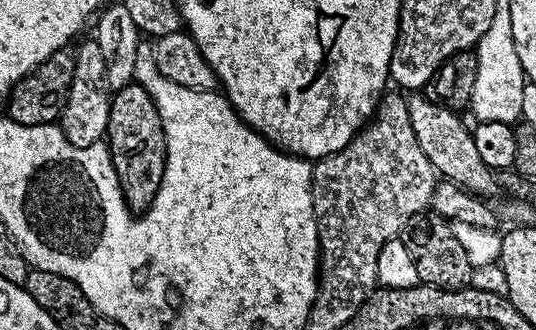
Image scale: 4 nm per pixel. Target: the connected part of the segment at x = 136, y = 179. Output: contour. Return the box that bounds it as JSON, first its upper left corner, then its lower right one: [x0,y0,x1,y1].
[104,82,166,208]

